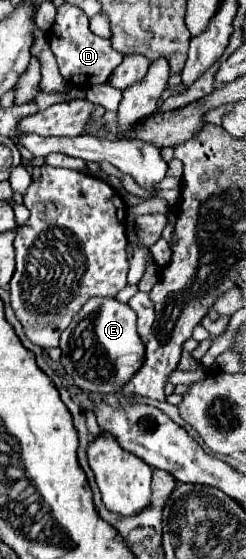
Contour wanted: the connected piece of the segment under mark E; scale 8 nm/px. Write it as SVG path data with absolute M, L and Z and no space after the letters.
M90 298L62 332L60 362L78 388L110 394L138 370L142 364L142 346L144 342L136 332L136 314L128 304L120 304L116 298Z

